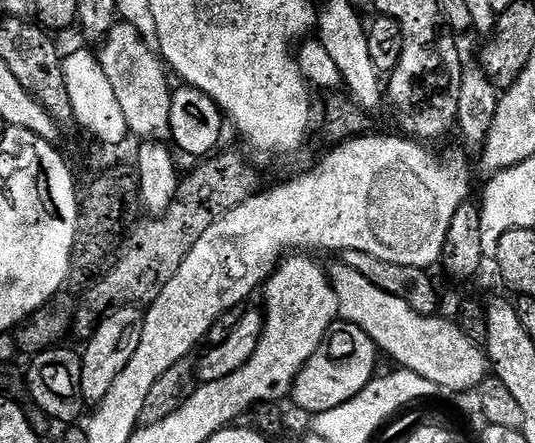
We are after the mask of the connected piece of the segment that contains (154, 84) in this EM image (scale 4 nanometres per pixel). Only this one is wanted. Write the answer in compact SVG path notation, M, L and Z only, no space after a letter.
M125 21L115 22L106 38L101 40L99 62L104 69L104 77L120 101L124 113L127 132L139 135L142 141L166 141L170 139L170 97L172 86L166 80L167 68L153 46L146 44L140 33Z

